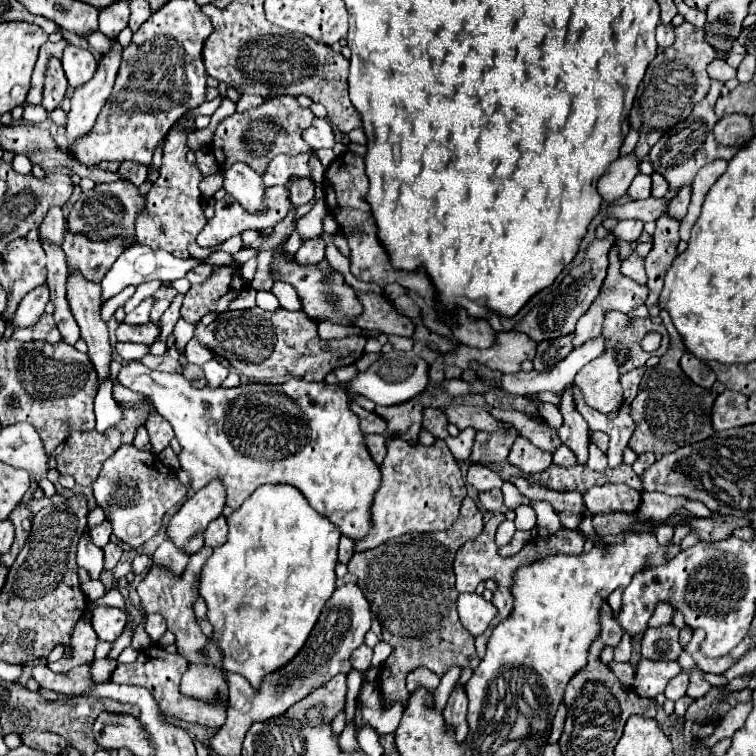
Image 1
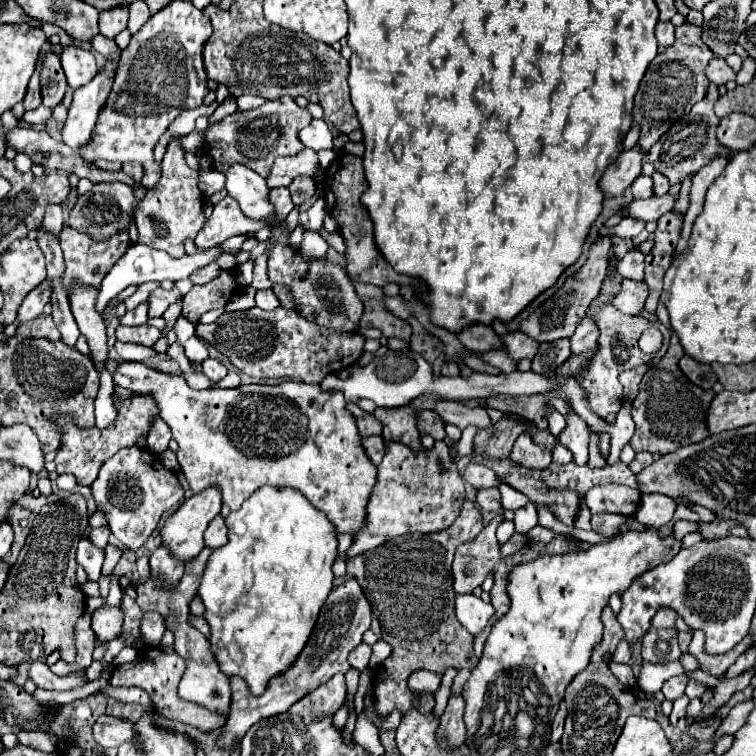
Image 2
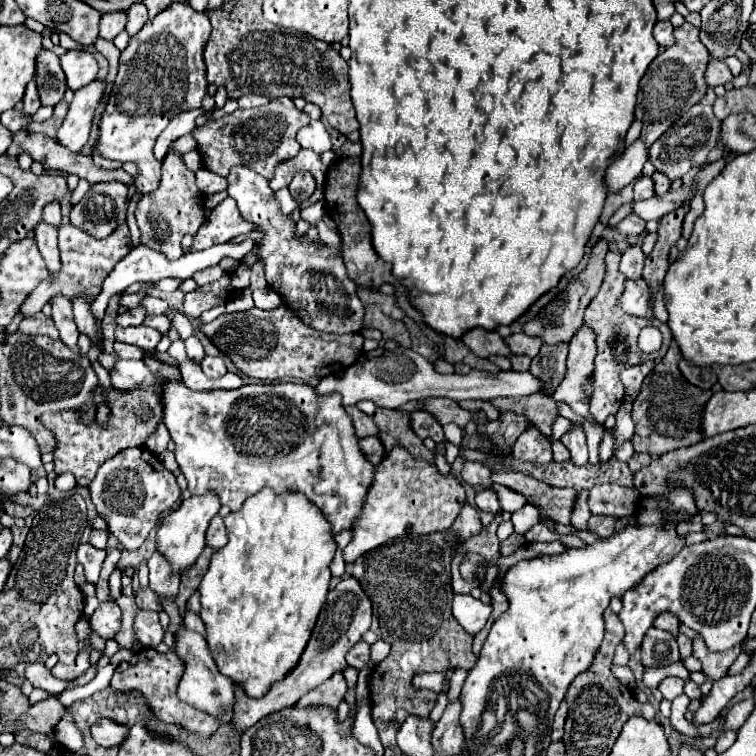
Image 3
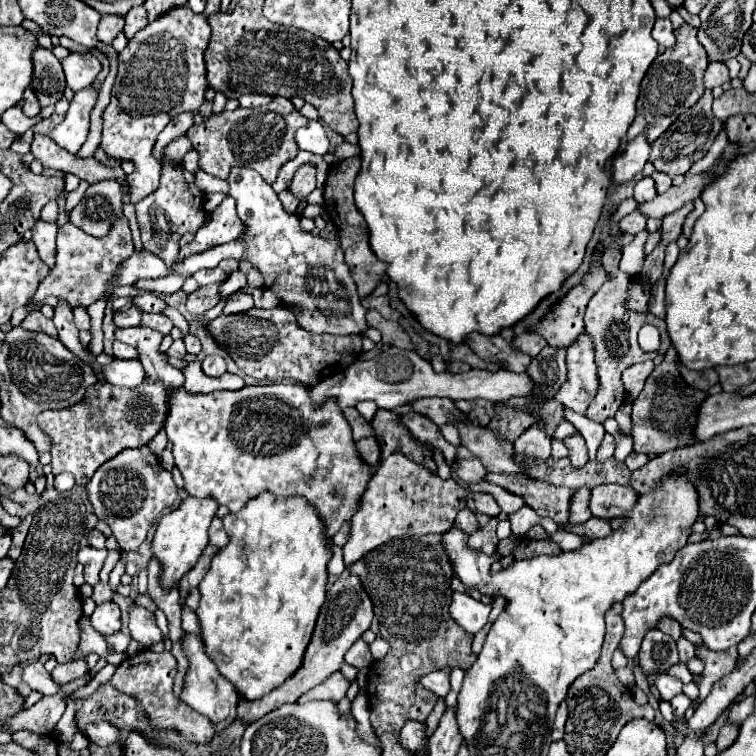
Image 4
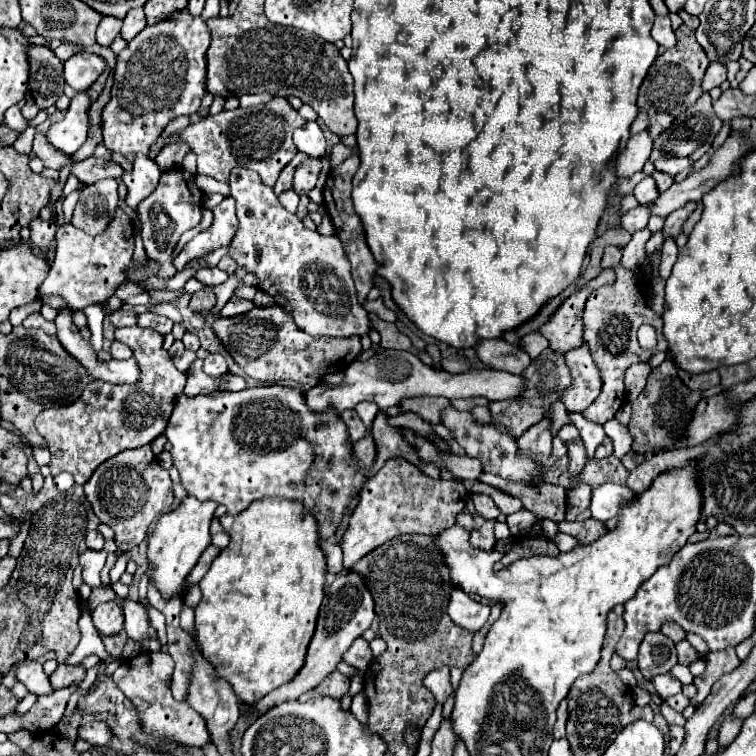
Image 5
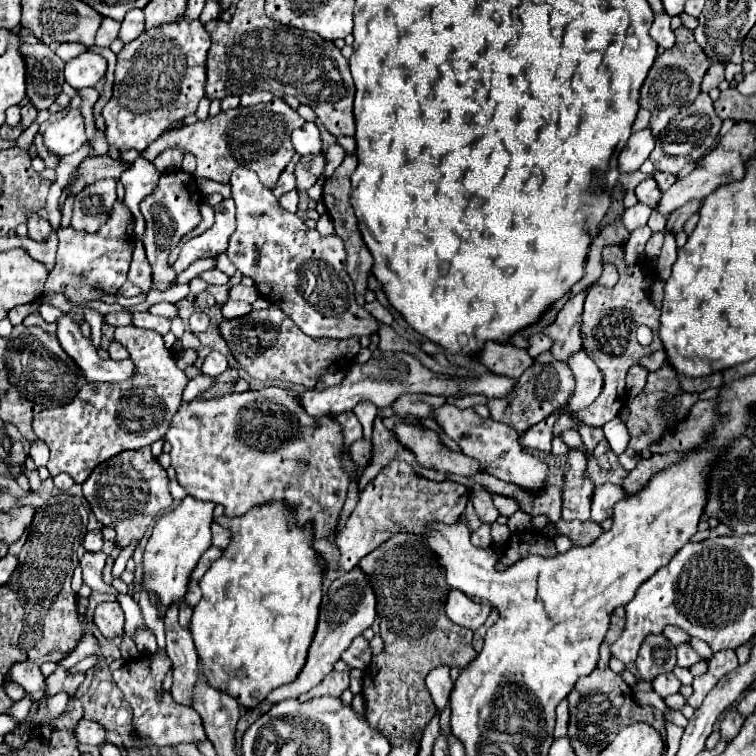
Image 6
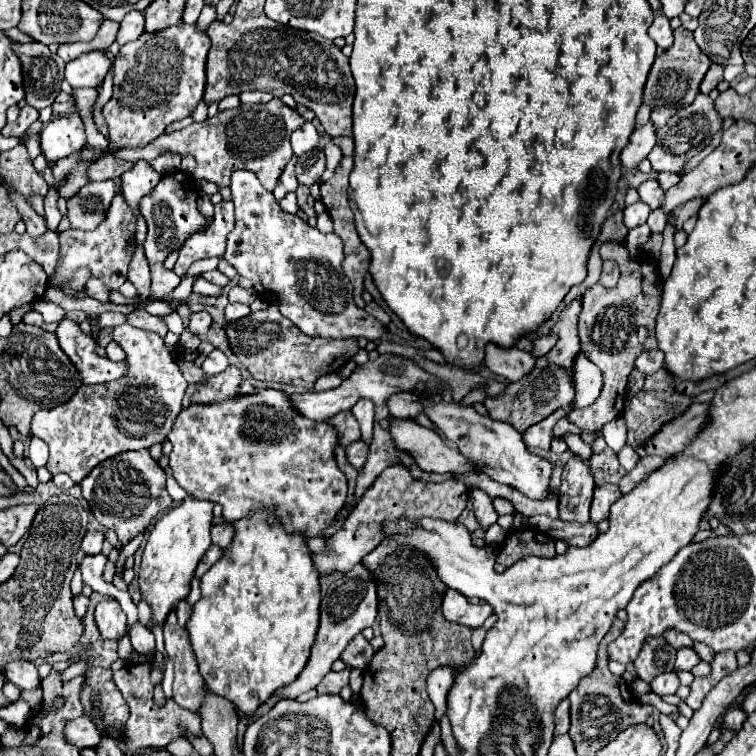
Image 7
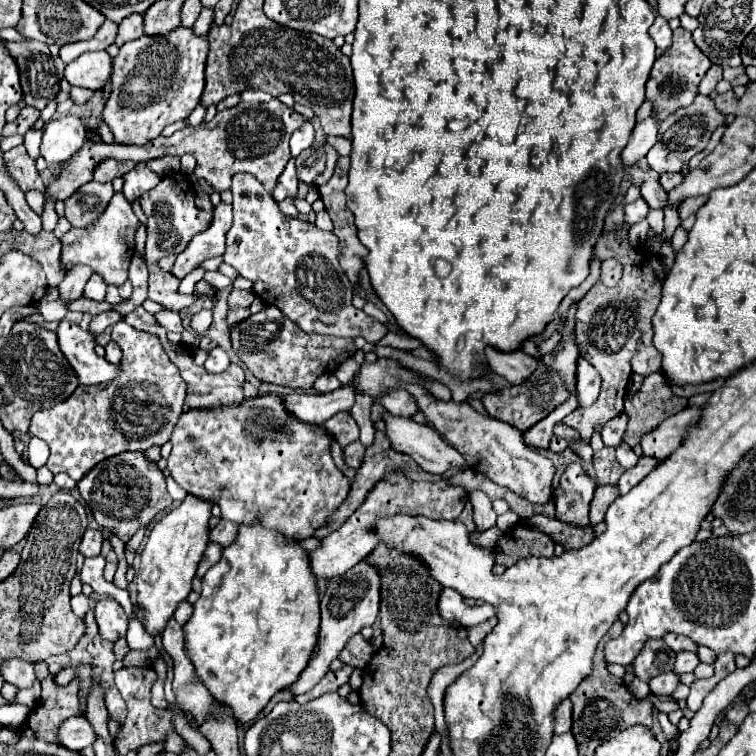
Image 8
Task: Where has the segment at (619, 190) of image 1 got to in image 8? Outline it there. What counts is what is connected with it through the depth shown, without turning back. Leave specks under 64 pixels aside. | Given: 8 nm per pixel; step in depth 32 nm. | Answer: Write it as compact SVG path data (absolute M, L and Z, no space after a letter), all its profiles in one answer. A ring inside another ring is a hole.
M652 112L644 122L638 122L636 128L632 130L632 136L622 152L624 164L632 166L640 158L644 158L648 154L648 150L656 144L656 134L658 134L658 124L656 124L654 112Z

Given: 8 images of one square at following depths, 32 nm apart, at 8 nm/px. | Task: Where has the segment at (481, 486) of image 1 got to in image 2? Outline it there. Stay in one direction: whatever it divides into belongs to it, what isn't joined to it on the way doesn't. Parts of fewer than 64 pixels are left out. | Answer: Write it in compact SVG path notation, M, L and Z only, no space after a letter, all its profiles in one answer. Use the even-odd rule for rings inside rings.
M470 462L466 466L462 478L468 484L472 484L474 488L492 488L492 486L498 486L500 484L498 478L496 478L496 474L490 468L486 468L482 464L476 464L476 462Z

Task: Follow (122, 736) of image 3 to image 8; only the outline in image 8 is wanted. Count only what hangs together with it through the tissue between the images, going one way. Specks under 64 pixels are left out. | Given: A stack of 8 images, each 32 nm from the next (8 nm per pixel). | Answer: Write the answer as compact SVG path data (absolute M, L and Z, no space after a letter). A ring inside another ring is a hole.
M84 716L66 718L58 728L58 742L74 752L82 752L82 748L92 746L94 738L94 730Z

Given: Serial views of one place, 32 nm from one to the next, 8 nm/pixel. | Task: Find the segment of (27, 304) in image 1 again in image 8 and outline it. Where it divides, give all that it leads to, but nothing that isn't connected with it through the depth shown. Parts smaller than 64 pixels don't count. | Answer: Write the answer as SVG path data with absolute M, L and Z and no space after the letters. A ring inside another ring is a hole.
M116 192L100 220L94 220L88 228L72 228L70 232L66 232L66 236L62 238L62 264L66 266L66 270L70 270L78 262L86 264L102 274L106 284L122 286L128 280L128 264L134 256L134 234L138 226L140 222L132 212L130 202L122 192Z

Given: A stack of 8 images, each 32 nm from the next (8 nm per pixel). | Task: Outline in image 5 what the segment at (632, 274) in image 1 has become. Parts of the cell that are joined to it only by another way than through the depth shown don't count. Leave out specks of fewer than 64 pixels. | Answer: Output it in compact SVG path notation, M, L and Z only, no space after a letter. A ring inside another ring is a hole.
M647 227L633 234L632 240L622 248L624 250L624 258L622 258L622 266L624 268L636 270L636 268L642 266L647 257L645 245L651 234Z

